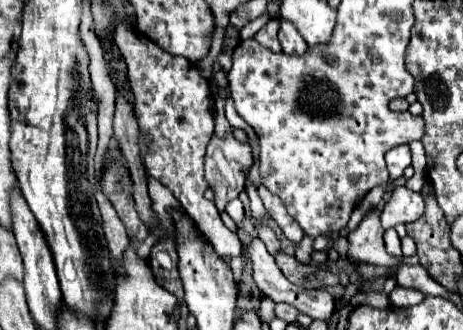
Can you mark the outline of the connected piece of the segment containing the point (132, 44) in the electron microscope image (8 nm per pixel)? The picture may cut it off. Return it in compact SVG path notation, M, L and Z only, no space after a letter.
M121 27L121 31L115 35L115 43L121 47L129 77L133 79L137 107L135 117L139 127L153 135L153 155L149 155L145 161L149 173L153 173L157 181L173 191L185 213L195 221L205 239L209 239L217 255L241 255L243 249L239 245L239 237L223 225L215 203L203 197L203 193L209 189L209 183L203 177L205 149L213 137L213 111L207 107L213 105L209 81L201 77L199 69L191 61L169 55L135 27Z

